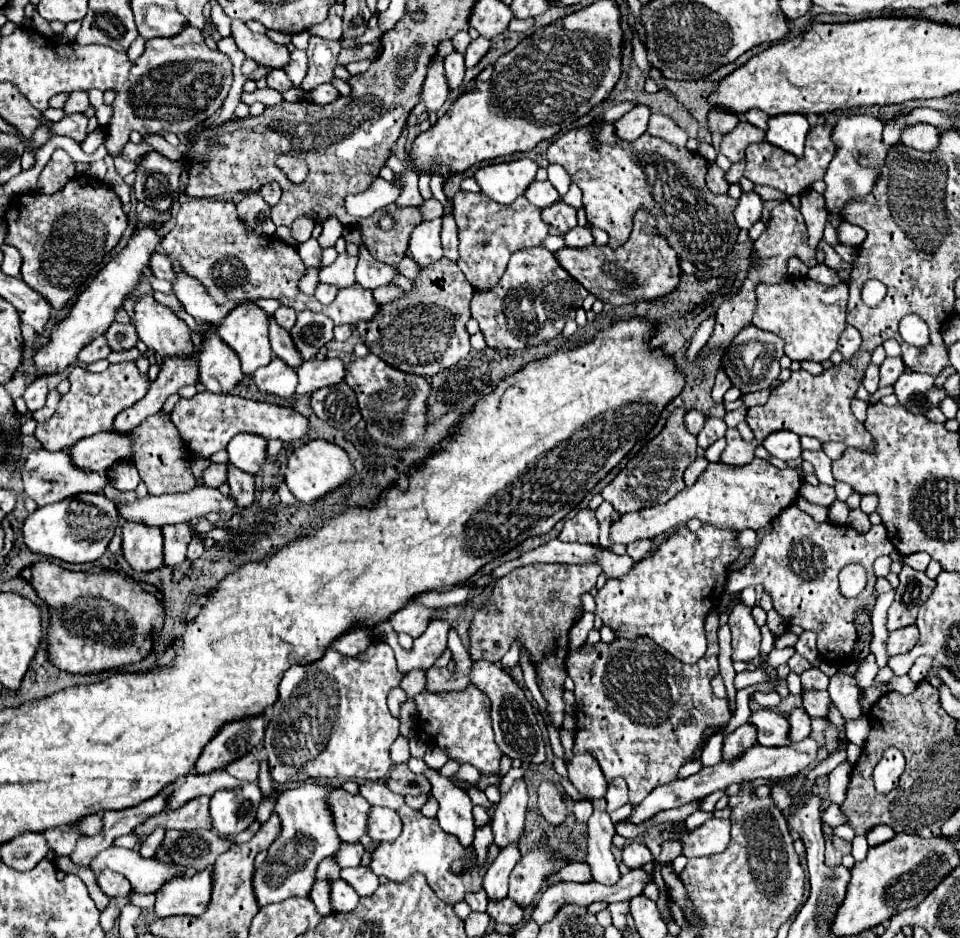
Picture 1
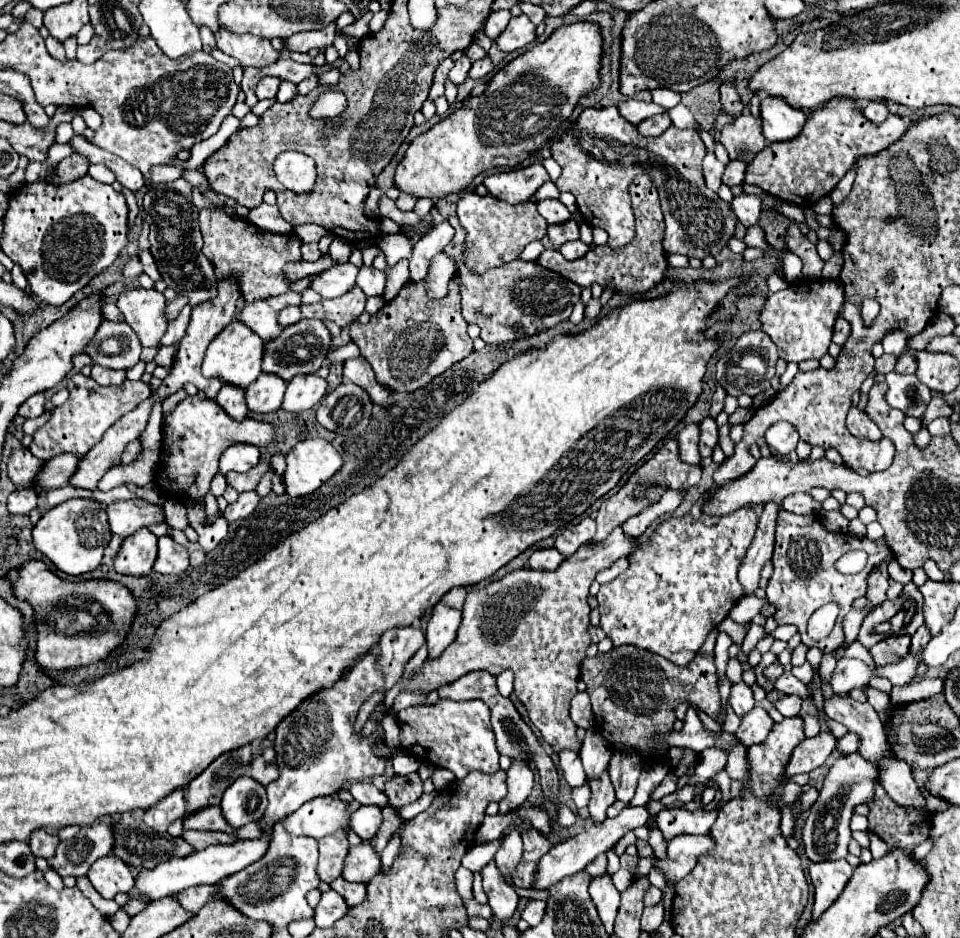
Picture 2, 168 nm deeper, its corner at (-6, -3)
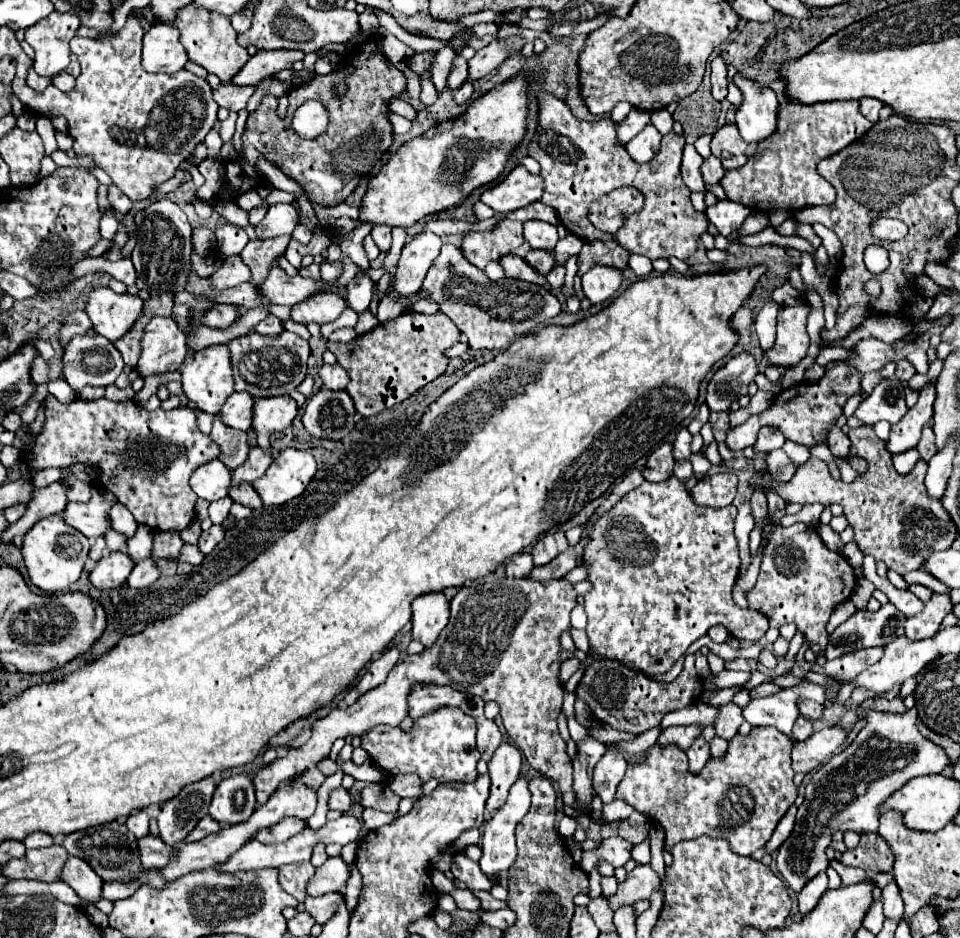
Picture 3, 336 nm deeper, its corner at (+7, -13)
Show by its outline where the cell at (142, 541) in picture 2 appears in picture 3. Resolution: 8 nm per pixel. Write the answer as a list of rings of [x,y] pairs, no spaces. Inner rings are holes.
[[[109,552],[107,556],[103,556],[95,570],[89,574],[89,582],[95,588],[117,588],[123,586],[127,576],[133,570],[133,560],[123,554],[123,552]]]

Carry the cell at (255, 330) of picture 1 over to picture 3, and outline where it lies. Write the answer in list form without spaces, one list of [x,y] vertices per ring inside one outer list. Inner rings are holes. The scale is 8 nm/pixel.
[[[209,346],[205,350],[191,354],[179,372],[181,372],[181,388],[183,388],[183,394],[187,396],[187,400],[193,402],[197,410],[207,412],[211,416],[219,414],[225,400],[235,392],[227,346]]]

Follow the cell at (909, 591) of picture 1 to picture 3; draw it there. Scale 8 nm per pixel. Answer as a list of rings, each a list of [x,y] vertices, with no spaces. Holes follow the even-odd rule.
[[[891,604],[881,606],[877,612],[855,612],[847,622],[839,624],[835,632],[829,636],[825,658],[835,660],[843,654],[861,648],[887,646],[887,642],[893,642],[893,638],[903,636],[903,622],[905,614],[901,614]]]

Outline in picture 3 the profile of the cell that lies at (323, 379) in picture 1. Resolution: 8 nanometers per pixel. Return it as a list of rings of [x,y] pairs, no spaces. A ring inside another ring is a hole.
[[[291,396],[257,398],[253,404],[253,430],[257,444],[263,448],[273,432],[285,430],[297,416],[297,404]]]

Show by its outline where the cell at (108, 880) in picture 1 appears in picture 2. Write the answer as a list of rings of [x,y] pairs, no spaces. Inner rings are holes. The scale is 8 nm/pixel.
[[[104,856],[96,860],[88,872],[88,878],[104,898],[114,898],[118,892],[130,892],[134,888],[134,876],[130,868],[116,856]]]

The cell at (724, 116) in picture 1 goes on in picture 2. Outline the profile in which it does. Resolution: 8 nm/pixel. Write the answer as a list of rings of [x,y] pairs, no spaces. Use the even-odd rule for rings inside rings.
[[[732,84],[720,86],[720,104],[728,116],[738,116],[742,112],[742,102],[738,98],[738,92],[734,90]]]

